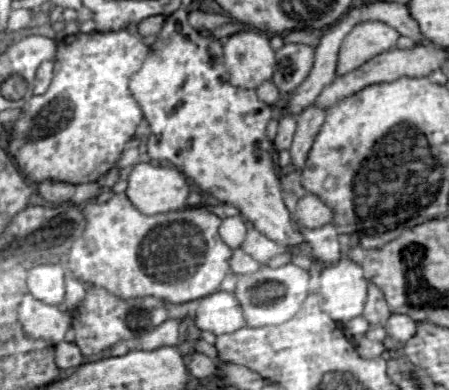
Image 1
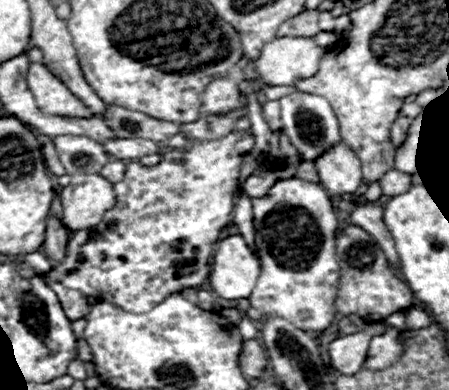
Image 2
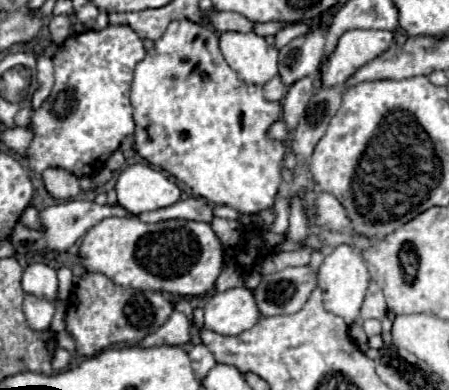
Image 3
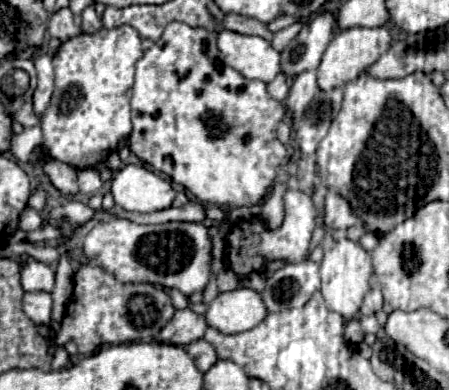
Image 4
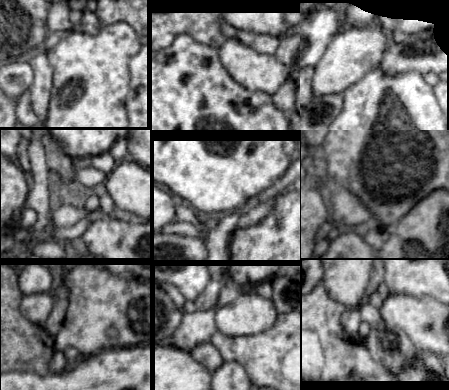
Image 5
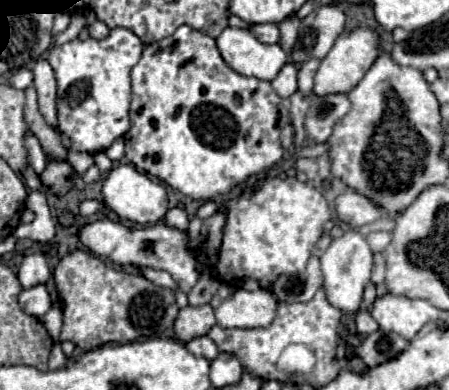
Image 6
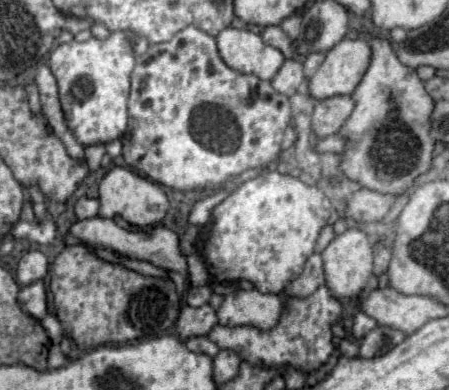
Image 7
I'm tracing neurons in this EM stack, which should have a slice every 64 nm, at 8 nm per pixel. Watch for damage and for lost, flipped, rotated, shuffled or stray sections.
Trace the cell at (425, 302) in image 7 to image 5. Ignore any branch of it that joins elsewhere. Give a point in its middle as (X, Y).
(428, 323)

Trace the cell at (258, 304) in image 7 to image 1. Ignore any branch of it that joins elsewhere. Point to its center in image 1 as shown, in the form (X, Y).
(219, 313)

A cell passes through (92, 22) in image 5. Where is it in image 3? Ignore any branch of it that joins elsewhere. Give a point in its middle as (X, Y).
(87, 16)

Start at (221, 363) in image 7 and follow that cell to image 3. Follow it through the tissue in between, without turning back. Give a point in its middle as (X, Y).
(225, 382)

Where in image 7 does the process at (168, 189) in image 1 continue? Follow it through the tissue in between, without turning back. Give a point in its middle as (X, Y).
(141, 202)

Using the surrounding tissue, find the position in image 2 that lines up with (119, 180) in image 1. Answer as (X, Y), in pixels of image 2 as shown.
(232, 301)

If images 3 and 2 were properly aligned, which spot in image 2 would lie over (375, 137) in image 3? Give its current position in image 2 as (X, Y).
(136, 60)

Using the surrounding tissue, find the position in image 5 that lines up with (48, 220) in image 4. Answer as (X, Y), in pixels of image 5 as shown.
(48, 217)

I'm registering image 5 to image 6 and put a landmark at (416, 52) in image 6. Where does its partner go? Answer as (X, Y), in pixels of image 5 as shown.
(414, 54)

